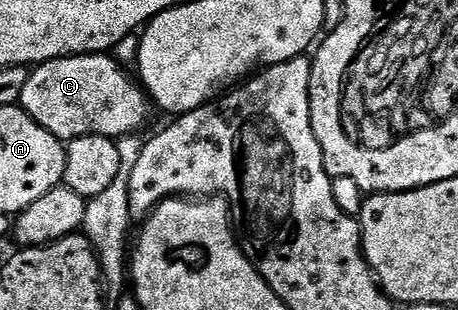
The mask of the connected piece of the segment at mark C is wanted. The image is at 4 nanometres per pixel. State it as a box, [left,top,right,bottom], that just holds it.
[20,54,151,142]

